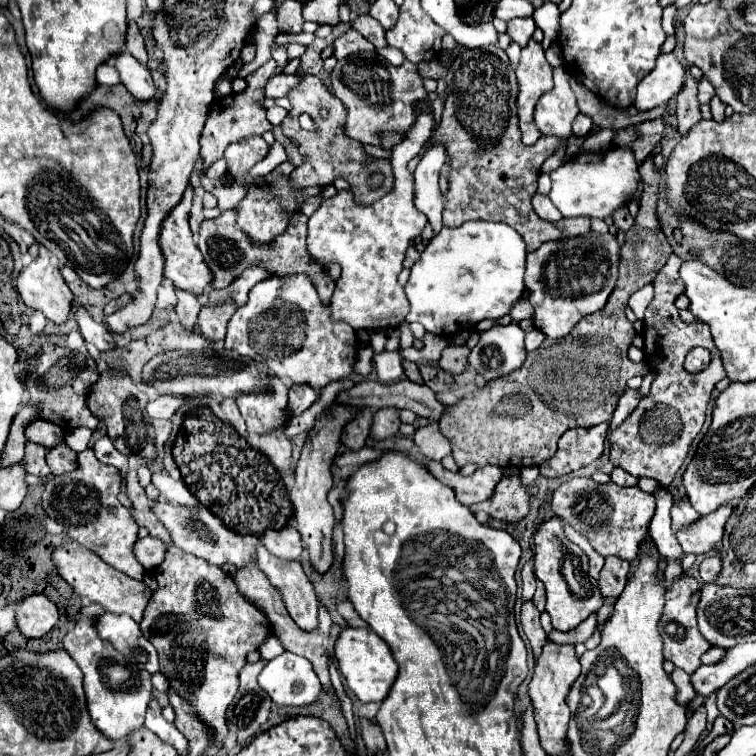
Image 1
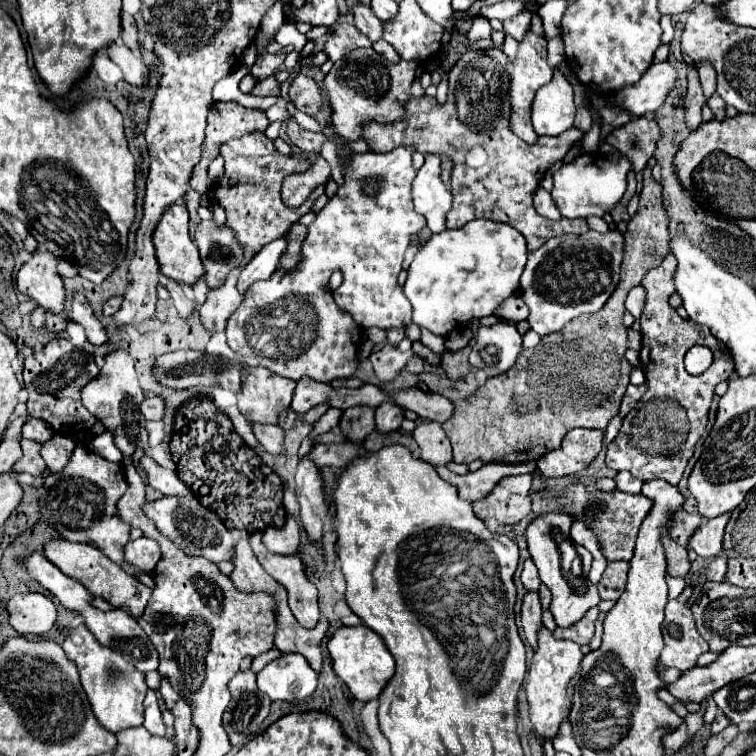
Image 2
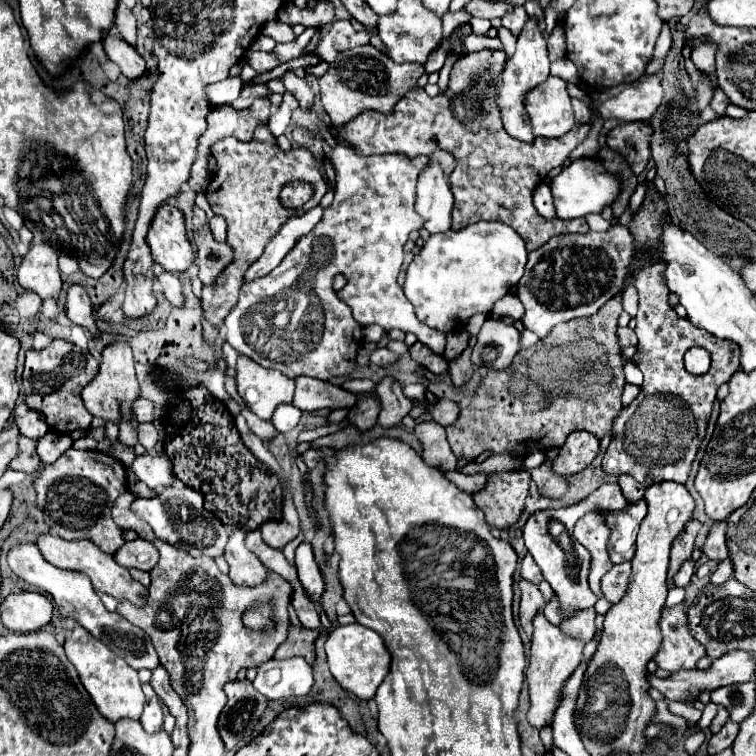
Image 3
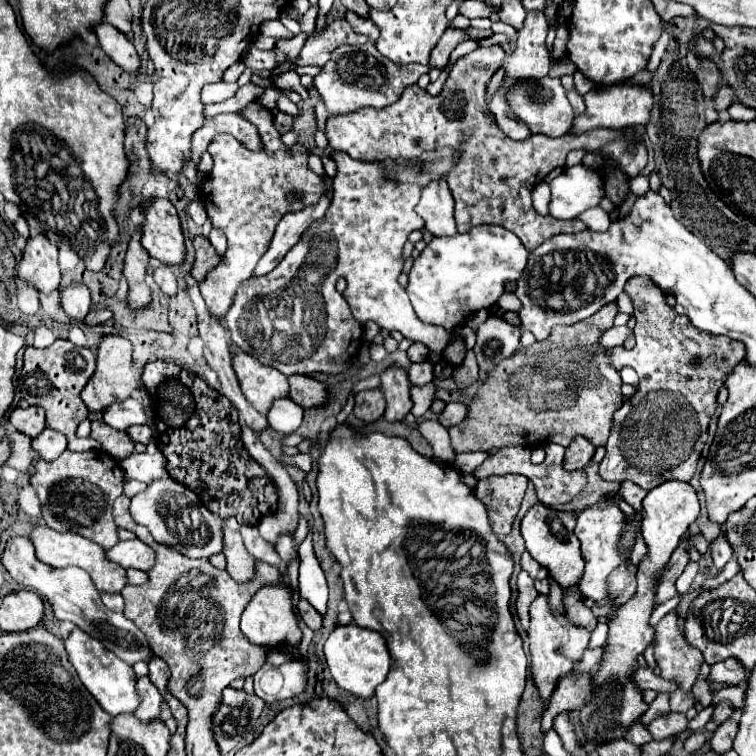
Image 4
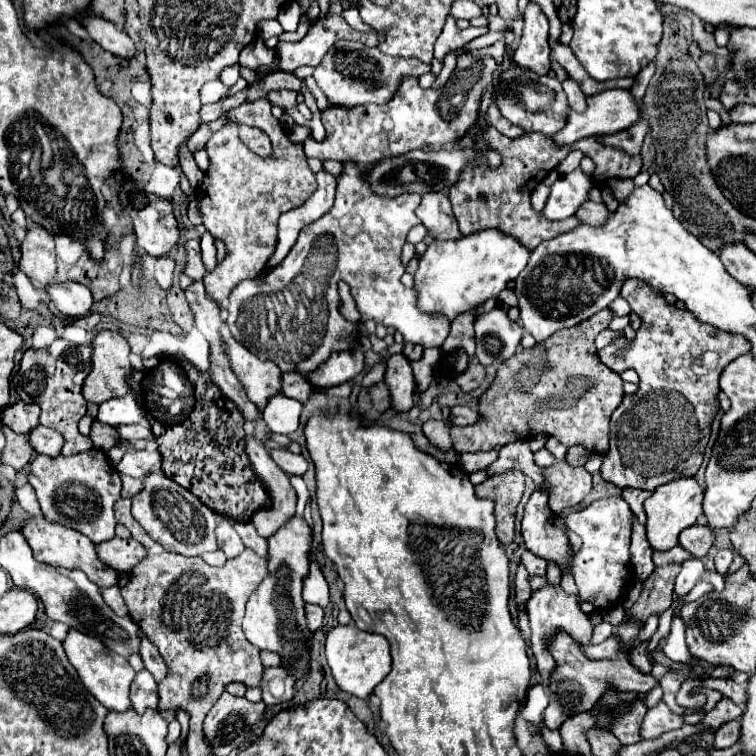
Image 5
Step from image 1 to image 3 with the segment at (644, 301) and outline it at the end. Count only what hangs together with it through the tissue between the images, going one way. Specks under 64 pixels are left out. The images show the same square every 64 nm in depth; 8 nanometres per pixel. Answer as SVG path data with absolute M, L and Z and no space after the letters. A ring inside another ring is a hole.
M626 286L626 290L622 292L622 308L624 312L628 312L630 316L636 316L636 290L632 286Z

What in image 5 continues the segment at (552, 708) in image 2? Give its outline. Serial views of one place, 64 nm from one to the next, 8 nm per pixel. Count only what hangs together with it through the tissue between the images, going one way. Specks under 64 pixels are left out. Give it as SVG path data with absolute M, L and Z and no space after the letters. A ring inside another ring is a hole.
M546 584L540 590L534 590L534 596L530 596L528 600L528 616L530 616L530 628L532 628L532 654L536 660L536 666L542 674L542 684L548 686L550 674L554 670L554 658L550 656L550 652L546 650L546 642L548 638L556 632L556 630L566 630L576 642L580 642L582 646L586 646L592 638L592 624L586 612L582 612L578 596L576 594L568 594L564 588L560 586L552 586Z

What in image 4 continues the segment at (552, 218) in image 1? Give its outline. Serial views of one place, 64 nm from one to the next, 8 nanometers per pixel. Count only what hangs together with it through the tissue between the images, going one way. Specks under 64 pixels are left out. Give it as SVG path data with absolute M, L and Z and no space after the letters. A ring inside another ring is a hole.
M540 182L534 192L532 192L532 202L538 214L546 216L548 214L548 202L550 202L550 186L546 182Z

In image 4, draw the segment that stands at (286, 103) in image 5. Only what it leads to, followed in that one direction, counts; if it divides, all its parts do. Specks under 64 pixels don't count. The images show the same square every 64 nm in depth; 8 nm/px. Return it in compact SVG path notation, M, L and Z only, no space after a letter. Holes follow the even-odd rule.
M266 88L264 94L262 94L258 100L260 100L264 106L268 106L268 110L272 110L272 108L276 108L276 102L278 102L280 96L284 96L282 90L278 90L278 88Z

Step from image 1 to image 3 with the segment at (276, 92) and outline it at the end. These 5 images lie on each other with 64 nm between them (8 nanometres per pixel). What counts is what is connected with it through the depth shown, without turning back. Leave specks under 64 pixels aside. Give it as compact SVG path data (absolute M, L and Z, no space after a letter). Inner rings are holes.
M244 84L244 88L242 88L238 100L232 102L232 108L236 108L236 110L250 108L256 98L268 96L268 94L272 94L272 92L266 88L266 84Z

